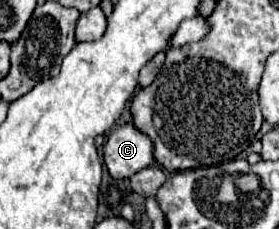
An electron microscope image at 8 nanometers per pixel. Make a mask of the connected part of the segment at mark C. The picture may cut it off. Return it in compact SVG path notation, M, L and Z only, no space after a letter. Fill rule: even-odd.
M132 123L110 131L104 145L104 163L112 179L128 179L140 169L146 169L152 159L152 141L142 135Z

